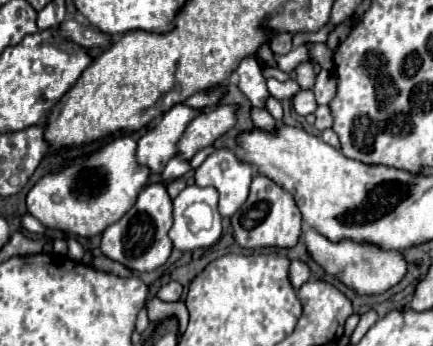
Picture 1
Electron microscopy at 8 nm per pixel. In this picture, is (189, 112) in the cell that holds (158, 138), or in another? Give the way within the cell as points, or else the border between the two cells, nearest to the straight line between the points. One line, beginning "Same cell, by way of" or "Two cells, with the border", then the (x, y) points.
Same cell, by way of (171, 128)

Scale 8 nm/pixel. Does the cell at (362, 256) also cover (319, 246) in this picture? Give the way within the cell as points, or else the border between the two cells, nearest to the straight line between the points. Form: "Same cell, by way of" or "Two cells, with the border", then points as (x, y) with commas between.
Same cell, by way of (341, 254)

